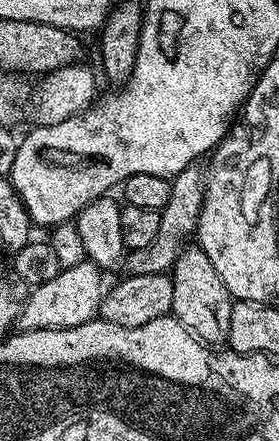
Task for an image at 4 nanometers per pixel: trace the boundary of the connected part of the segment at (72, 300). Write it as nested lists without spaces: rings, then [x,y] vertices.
[[[88,260],[62,268],[55,276],[55,280],[41,282],[28,291],[16,325],[21,330],[54,330],[94,321],[101,308],[103,293],[101,277],[103,277],[101,267]]]

